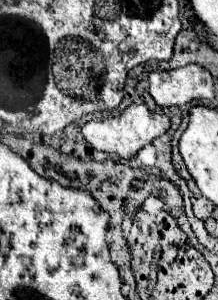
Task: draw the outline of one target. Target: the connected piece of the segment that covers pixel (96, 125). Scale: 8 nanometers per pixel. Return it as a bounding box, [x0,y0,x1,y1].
[82,103,170,159]

